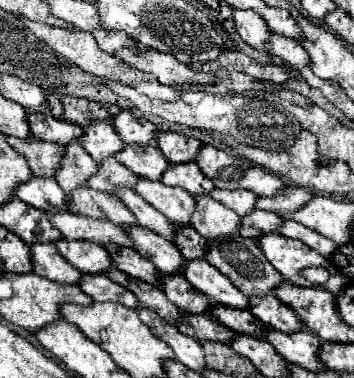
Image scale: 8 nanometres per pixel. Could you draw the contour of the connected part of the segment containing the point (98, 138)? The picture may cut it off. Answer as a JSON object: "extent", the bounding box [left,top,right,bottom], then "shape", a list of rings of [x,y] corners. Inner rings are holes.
{"extent":[80,122,124,162],"shape":[[[92,122],[84,126],[84,134],[80,136],[80,144],[88,154],[96,160],[102,162],[108,156],[114,156],[124,148],[124,142],[120,136],[114,132],[110,122]]]}

